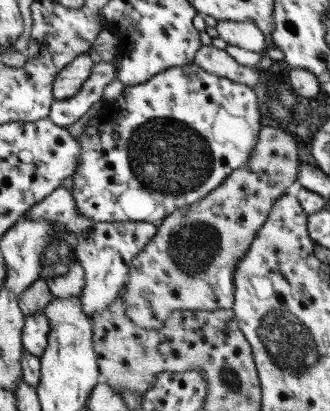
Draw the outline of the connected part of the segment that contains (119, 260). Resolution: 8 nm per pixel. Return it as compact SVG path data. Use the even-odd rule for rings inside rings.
M62 186L55 189L51 195L33 204L33 207L24 213L22 219L57 221L77 235L75 259L82 262L86 271L86 286L82 293L82 302L91 320L94 319L95 312L103 311L119 299L126 282L129 281L134 258L145 251L152 239L158 235L159 226L158 223L147 221L103 222L89 219L86 215L78 213L72 190Z

